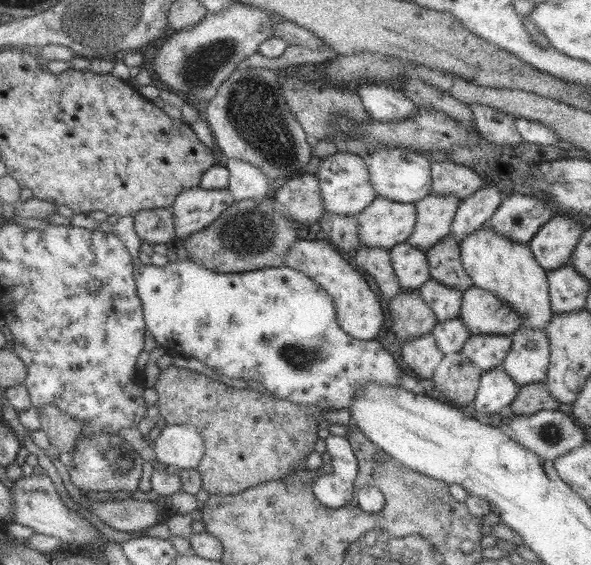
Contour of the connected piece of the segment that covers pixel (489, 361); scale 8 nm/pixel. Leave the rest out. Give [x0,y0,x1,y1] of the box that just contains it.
[460,335,512,371]

